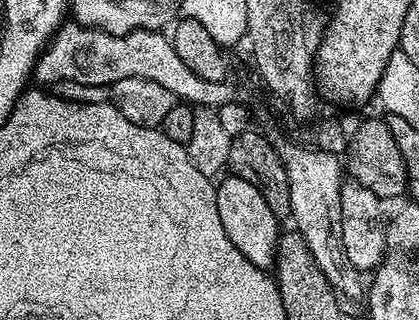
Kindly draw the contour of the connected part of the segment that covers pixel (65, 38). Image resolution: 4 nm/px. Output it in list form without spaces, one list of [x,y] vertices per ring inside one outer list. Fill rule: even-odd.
[[[63,23],[59,25],[54,36],[46,42],[46,48],[38,54],[38,61],[34,64],[33,80],[39,81],[39,86],[54,87],[61,81],[71,81],[74,85],[115,85],[120,79],[152,79],[152,83],[160,83],[160,87],[168,87],[172,95],[179,102],[203,109],[217,110],[224,103],[235,102],[238,95],[235,89],[226,81],[200,79],[183,63],[180,55],[176,55],[176,47],[170,42],[165,32],[156,29],[137,29],[131,33],[105,33],[102,29],[90,29],[86,25],[77,23]]]

